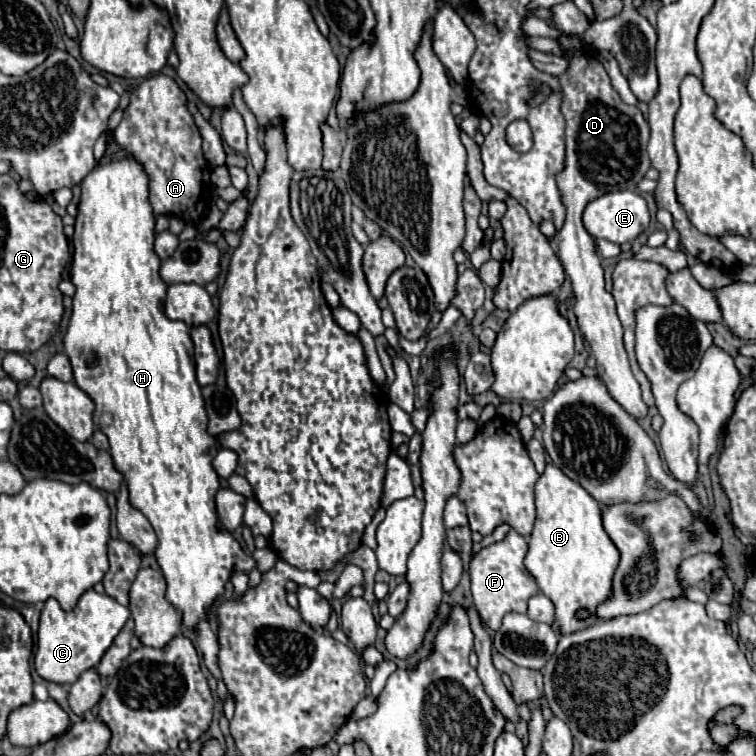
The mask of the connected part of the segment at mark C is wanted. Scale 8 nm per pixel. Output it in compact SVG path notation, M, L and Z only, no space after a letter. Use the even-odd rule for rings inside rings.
M88 589L70 613L64 613L56 599L48 599L40 615L38 649L34 655L36 673L52 683L60 685L76 683L86 669L92 669L100 663L102 655L108 651L114 637L122 631L128 619L130 619L128 607L110 599L106 593L96 593L94 589Z

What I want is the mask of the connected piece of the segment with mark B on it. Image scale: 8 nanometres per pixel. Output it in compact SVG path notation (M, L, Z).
M552 463L546 465L546 471L536 483L536 513L524 565L536 579L540 591L550 597L556 607L552 623L554 633L566 635L580 631L598 619L578 623L578 609L590 607L590 611L594 611L598 603L610 599L610 583L620 561L620 553L602 527L600 503Z

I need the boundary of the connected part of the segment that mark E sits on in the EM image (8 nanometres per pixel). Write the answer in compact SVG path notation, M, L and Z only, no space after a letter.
M614 191L614 193L606 193L594 201L590 201L584 209L584 227L586 231L594 237L594 239L608 239L612 243L626 243L626 241L634 241L644 229L648 229L650 223L650 215L648 215L648 207L646 201L634 193L634 191Z

